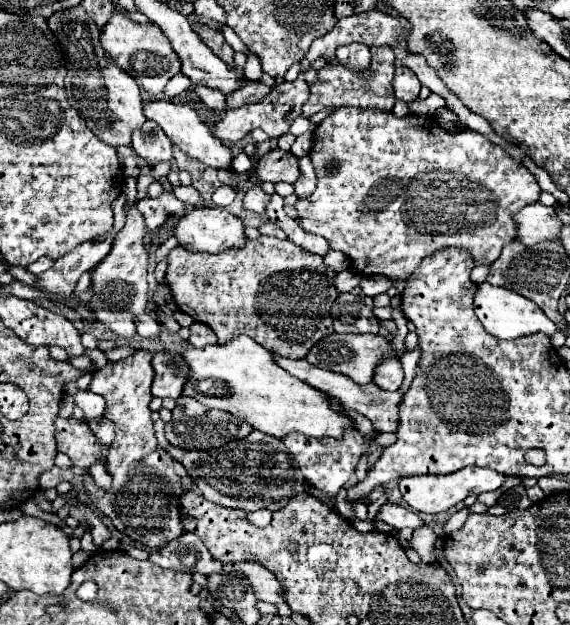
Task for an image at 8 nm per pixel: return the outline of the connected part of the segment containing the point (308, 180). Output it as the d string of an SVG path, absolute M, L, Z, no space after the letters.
M302 156L302 158L300 158L300 172L302 172L302 176L300 176L298 182L294 184L294 190L296 190L298 200L308 198L308 196L314 192L314 186L316 186L314 168L312 168L312 162L310 162L308 156Z

